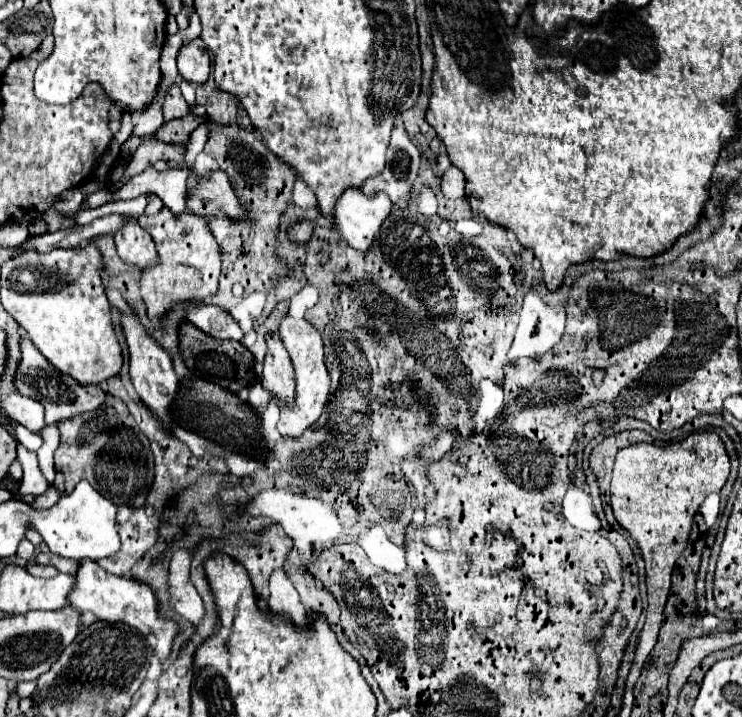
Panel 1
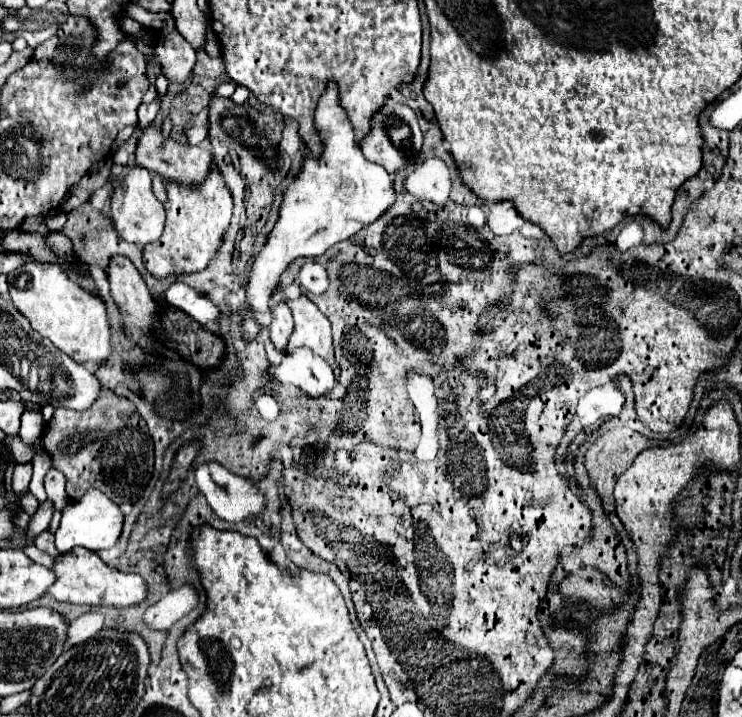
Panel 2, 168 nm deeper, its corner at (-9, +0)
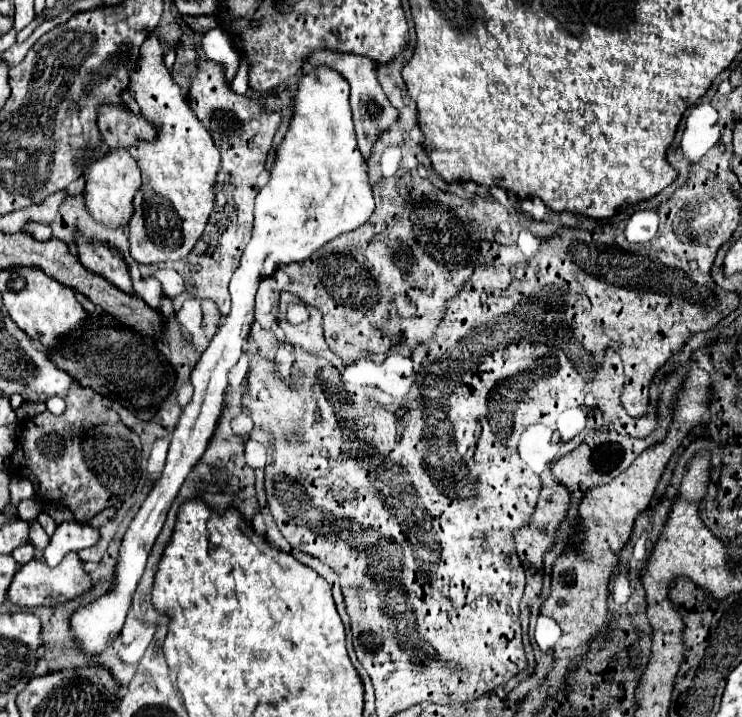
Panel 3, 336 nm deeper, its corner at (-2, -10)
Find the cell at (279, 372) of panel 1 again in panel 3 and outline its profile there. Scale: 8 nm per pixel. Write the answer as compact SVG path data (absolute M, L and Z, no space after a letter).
M267 276L259 282L259 290L255 296L255 318L263 328L271 328L277 322L279 310L279 288L273 276Z

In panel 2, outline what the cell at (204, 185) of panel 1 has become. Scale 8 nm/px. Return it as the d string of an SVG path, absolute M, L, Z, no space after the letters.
M152 126L144 128L138 148L136 148L136 162L142 168L146 168L150 172L158 172L160 176L164 176L176 184L186 184L186 186L202 184L202 180L206 180L206 176L210 174L210 168L212 168L210 142L206 140L200 146L188 146L188 144L178 144L172 138L168 138L168 142L162 146L162 140L164 140L164 136L160 130L156 130Z

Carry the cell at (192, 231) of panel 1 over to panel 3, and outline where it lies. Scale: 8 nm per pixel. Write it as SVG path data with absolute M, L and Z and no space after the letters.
M149 32L137 62L129 68L129 90L137 100L145 120L157 130L155 142L139 140L135 160L141 170L141 186L133 198L133 216L129 222L129 248L139 264L159 264L185 258L203 234L213 210L213 184L221 168L219 150L191 110L163 62L163 44L155 32Z

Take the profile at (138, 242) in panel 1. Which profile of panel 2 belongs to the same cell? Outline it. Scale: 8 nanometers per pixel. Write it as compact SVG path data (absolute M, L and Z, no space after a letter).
M134 168L126 182L122 182L114 194L112 194L112 220L118 230L118 234L132 244L150 244L160 238L164 230L164 206L156 200L156 196L150 190L152 176L144 168Z

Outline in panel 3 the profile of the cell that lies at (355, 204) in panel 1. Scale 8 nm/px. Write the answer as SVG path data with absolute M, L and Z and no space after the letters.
M315 66L305 72L297 84L289 128L275 150L275 162L269 170L269 182L257 194L253 236L245 248L241 266L237 268L229 284L233 300L231 312L221 322L215 338L201 354L195 370L191 372L195 396L191 404L183 408L179 424L173 430L161 480L151 488L147 500L143 502L123 536L113 570L113 588L95 602L77 608L69 618L69 630L75 642L79 642L85 658L101 654L119 636L125 616L131 608L131 598L143 576L147 556L161 532L171 502L175 500L187 474L207 448L207 442L213 438L213 430L223 408L223 396L229 384L227 372L239 362L243 344L255 320L255 292L261 276L273 274L281 262L289 264L311 258L311 252L321 248L325 242L365 224L373 210L375 202L367 176L367 164L357 148L353 130L349 82L329 66Z

